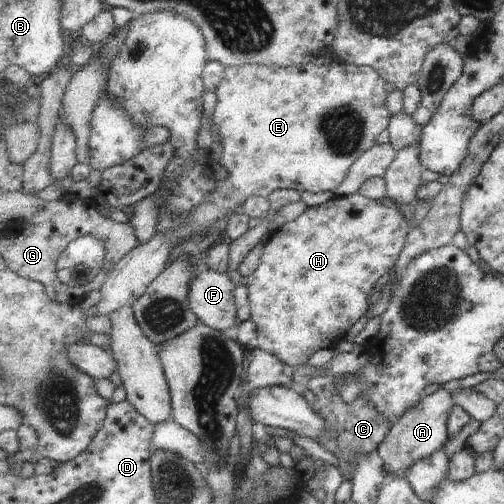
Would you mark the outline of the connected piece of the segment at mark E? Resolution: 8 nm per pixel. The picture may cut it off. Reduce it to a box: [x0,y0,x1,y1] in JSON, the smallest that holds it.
[94,61,392,316]

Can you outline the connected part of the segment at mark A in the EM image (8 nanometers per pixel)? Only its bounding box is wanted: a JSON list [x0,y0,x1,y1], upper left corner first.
[378,387,455,479]

